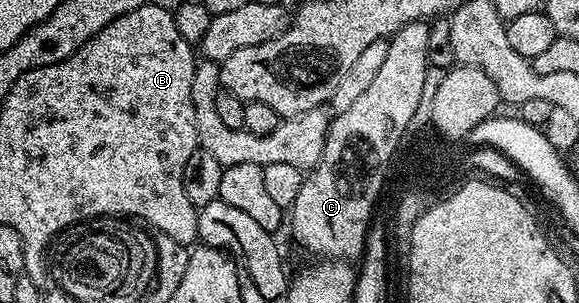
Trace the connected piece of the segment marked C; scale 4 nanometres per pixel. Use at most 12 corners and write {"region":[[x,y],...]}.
{"region":[[429,21],[404,24],[288,211],[318,260],[361,259],[386,159],[419,113]]}

